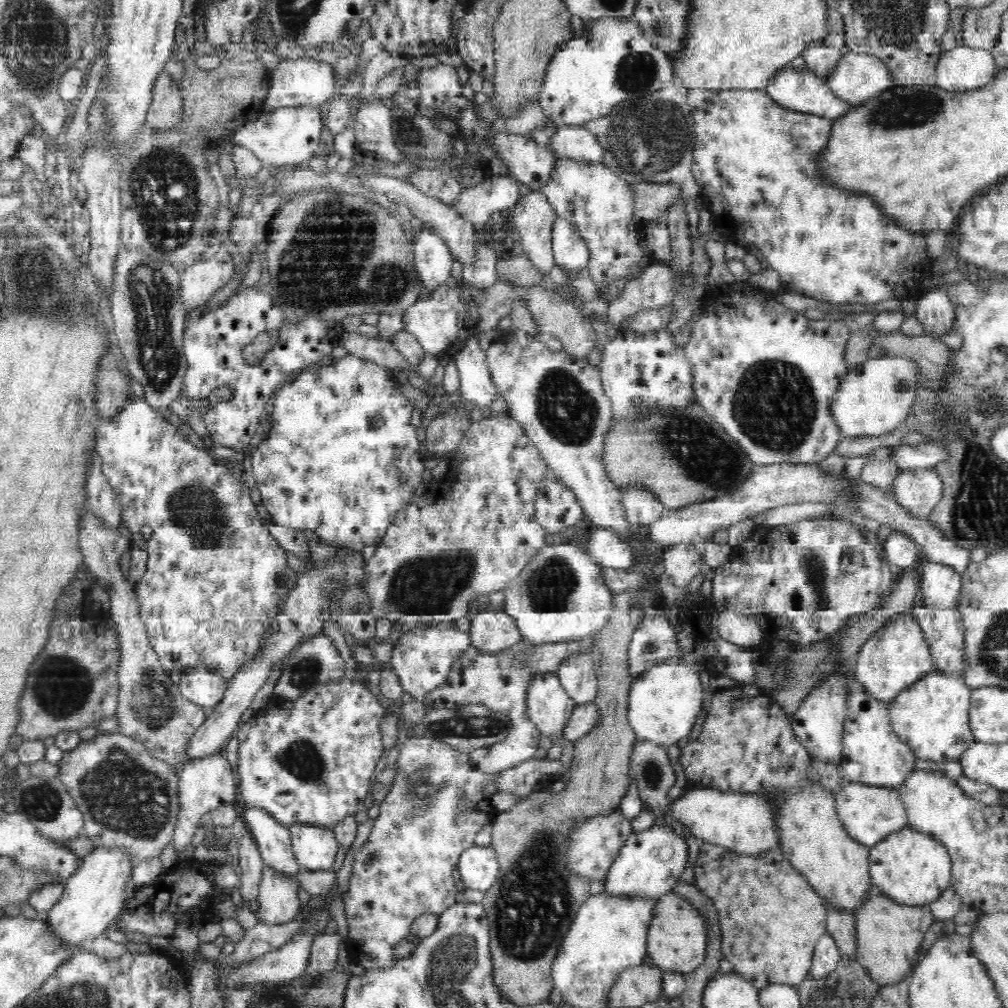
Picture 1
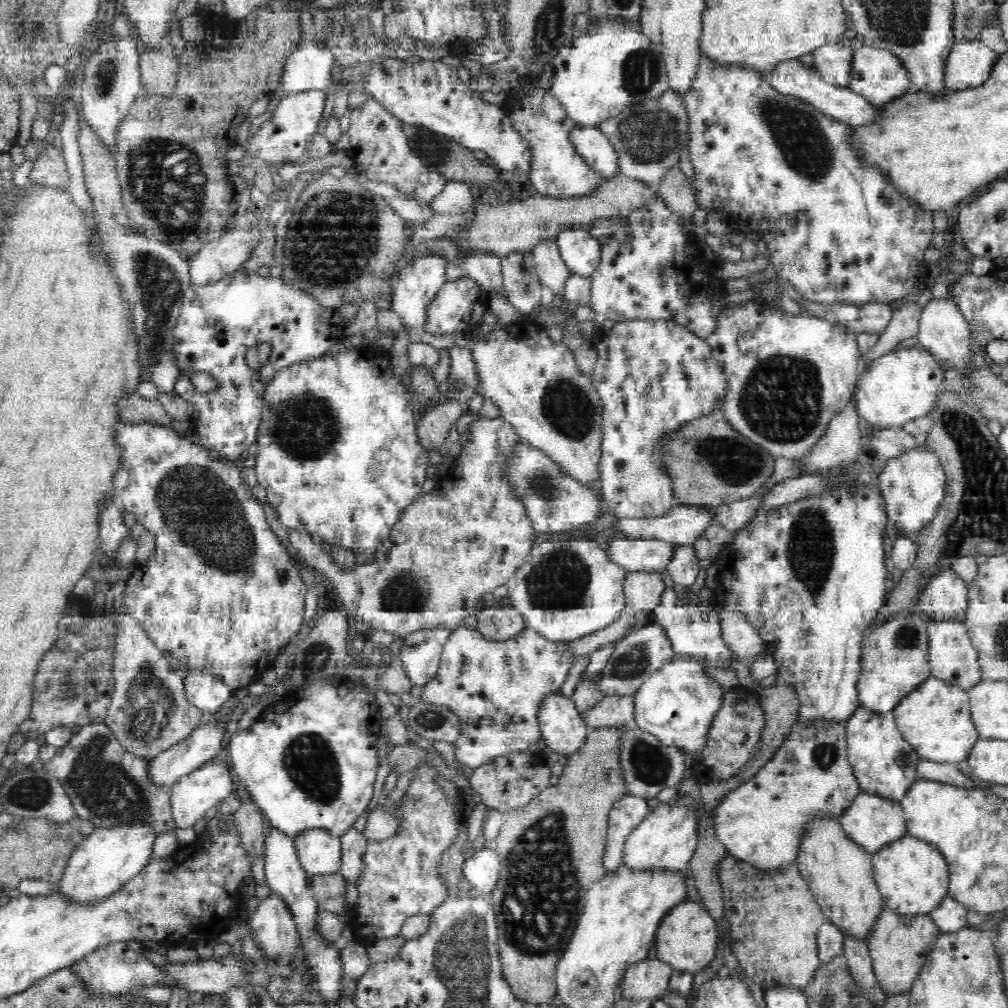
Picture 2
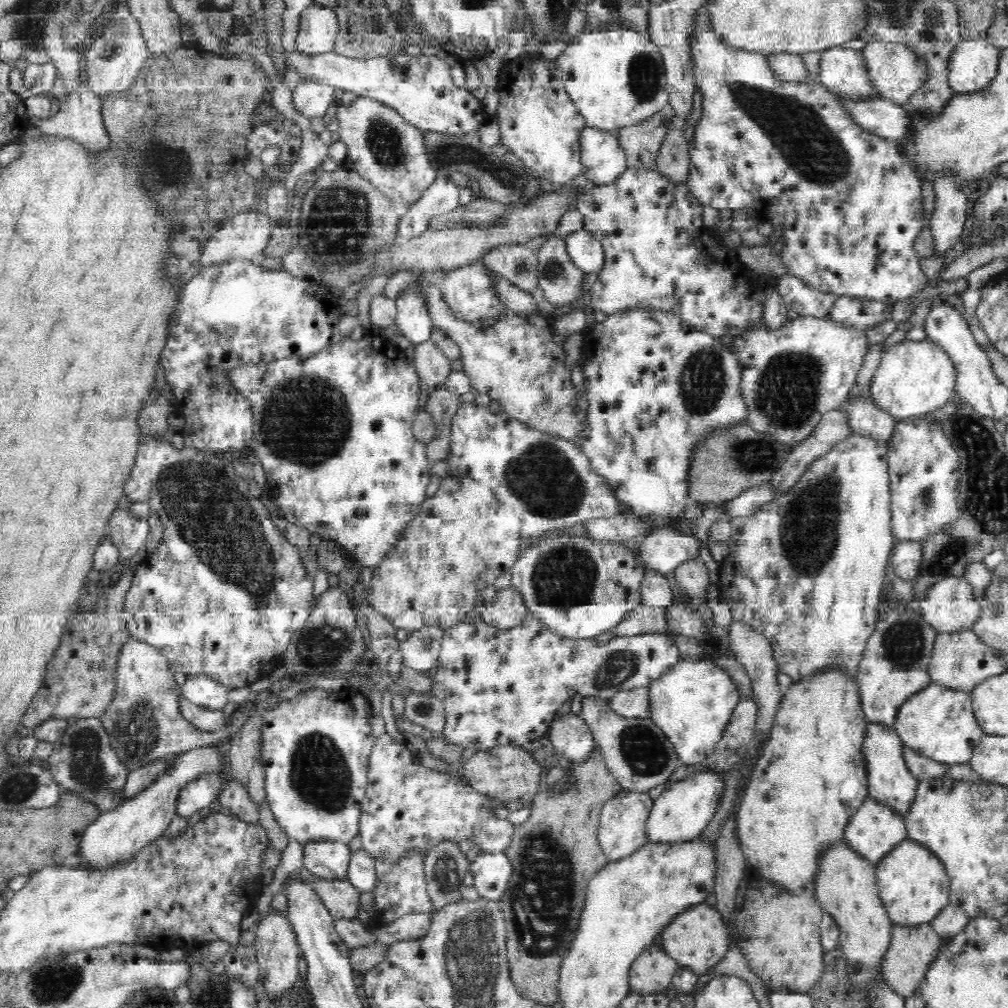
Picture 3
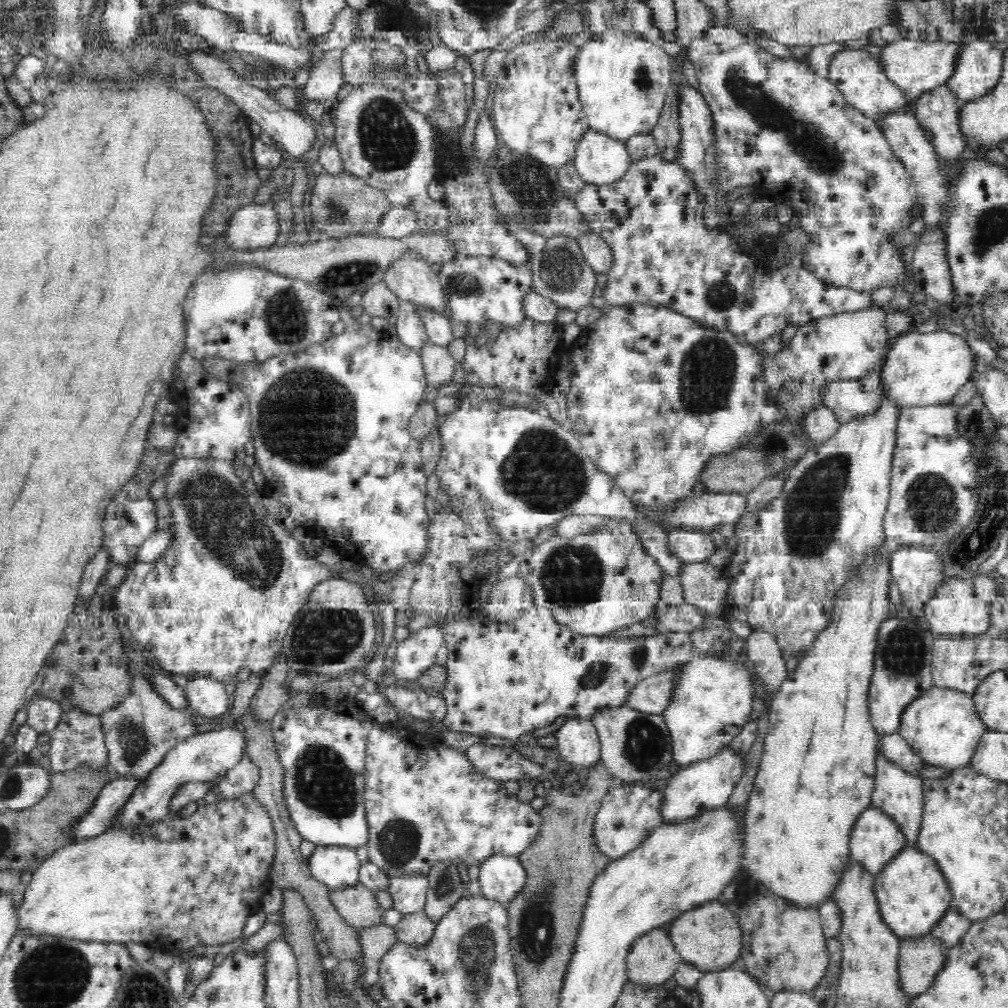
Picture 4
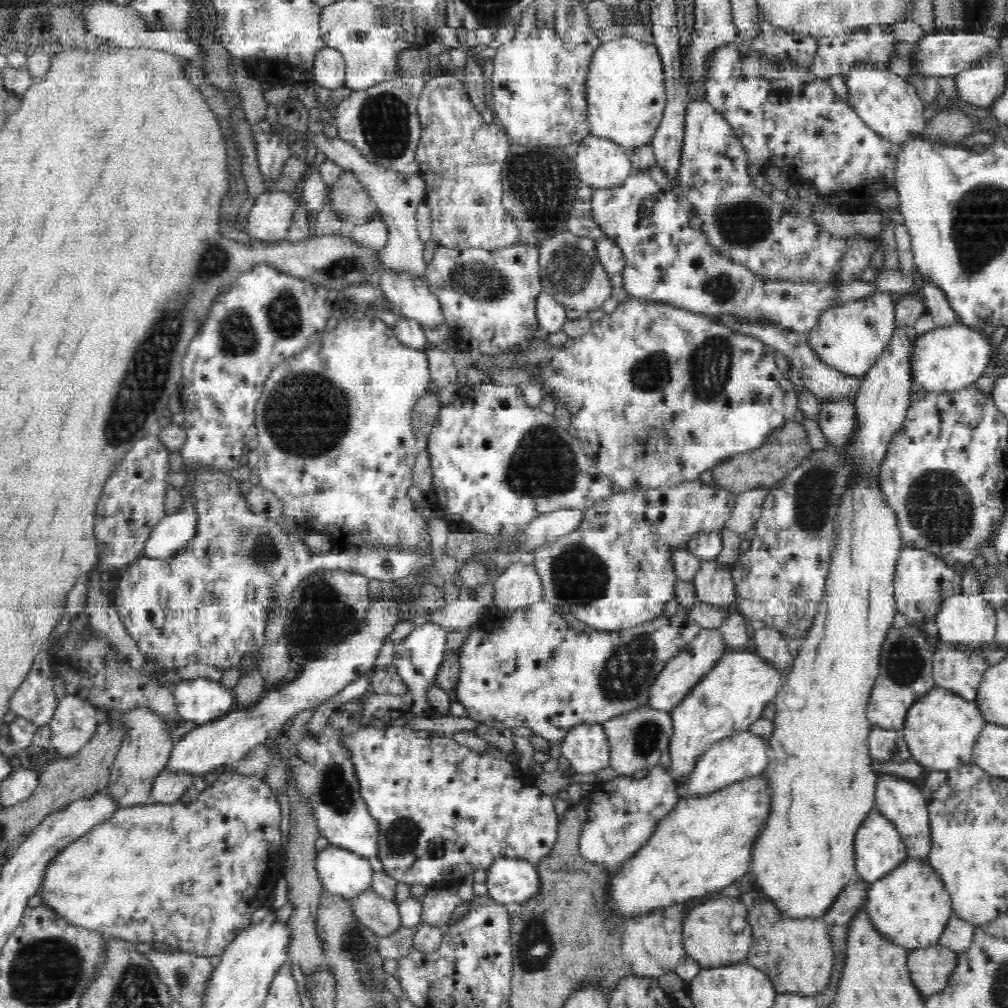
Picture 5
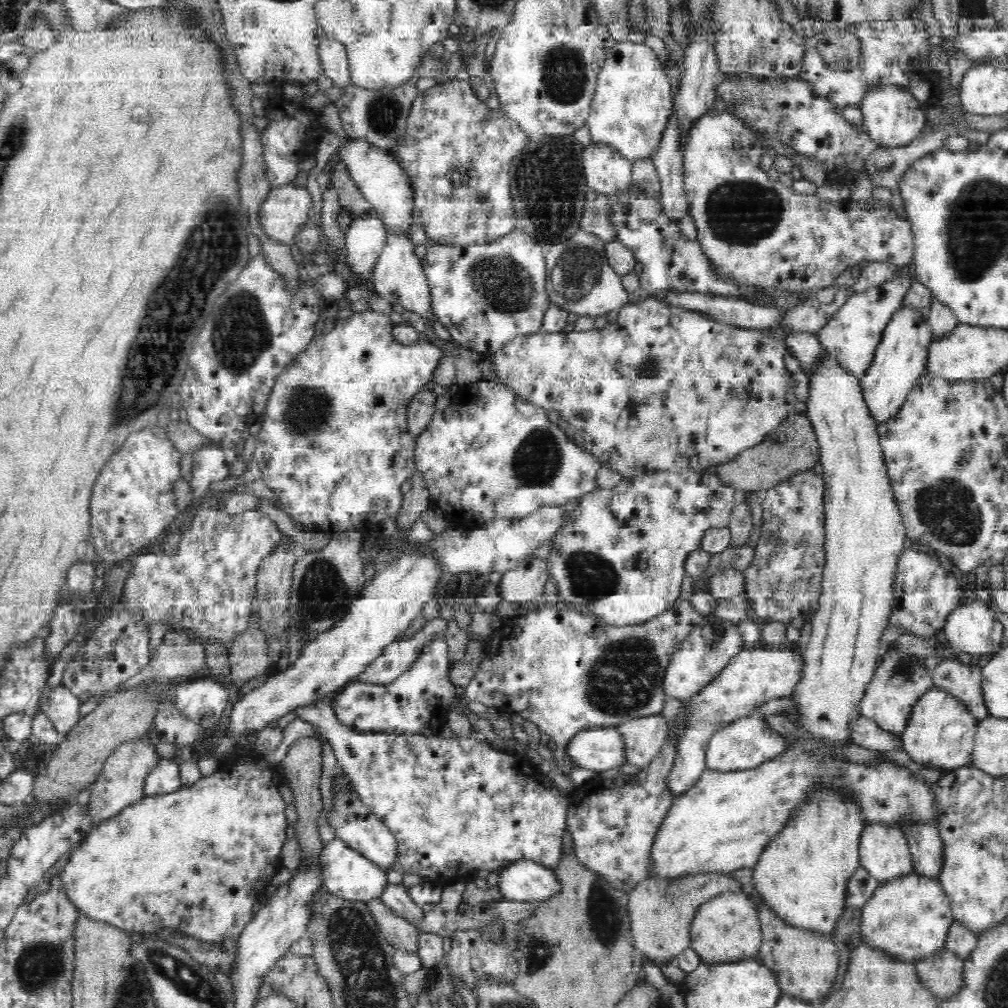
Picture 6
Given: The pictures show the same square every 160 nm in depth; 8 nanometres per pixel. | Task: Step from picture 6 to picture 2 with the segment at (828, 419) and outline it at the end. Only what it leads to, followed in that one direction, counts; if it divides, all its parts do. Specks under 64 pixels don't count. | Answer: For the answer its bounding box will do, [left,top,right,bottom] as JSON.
[715,715,862,872]

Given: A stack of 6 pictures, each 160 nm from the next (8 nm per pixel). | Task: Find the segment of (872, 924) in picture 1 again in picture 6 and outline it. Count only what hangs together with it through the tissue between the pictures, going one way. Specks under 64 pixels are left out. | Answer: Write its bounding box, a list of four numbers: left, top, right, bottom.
[915,950,965,1000]

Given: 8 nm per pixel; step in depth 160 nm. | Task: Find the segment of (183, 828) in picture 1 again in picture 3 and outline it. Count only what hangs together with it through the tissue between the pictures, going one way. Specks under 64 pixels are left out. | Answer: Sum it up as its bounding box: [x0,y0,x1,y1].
[177,774,225,817]

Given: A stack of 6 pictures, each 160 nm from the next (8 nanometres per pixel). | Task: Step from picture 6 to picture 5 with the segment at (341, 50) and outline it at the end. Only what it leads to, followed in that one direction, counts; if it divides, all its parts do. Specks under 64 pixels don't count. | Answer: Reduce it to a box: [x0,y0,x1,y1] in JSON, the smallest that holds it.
[313,47,346,90]

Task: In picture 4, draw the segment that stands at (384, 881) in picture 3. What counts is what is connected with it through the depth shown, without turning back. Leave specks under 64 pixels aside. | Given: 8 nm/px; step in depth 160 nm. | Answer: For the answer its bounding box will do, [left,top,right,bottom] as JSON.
[387,876,429,916]

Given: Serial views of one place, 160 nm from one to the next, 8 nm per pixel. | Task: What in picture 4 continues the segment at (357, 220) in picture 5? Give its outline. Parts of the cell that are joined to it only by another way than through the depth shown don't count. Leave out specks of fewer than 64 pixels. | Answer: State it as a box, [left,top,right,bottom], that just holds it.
[310,172,392,237]

